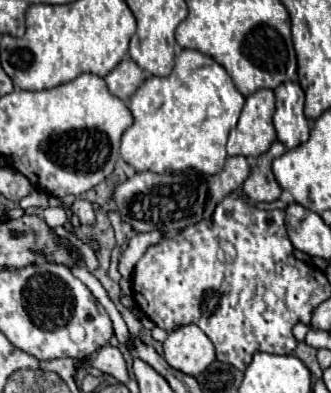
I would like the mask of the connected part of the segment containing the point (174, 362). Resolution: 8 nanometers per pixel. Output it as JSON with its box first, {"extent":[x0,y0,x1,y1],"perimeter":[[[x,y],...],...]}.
{"extent":[164,325,216,377],"perimeter":[[[184,325],[166,337],[164,357],[170,367],[198,377],[216,359],[216,351],[198,325]]]}

